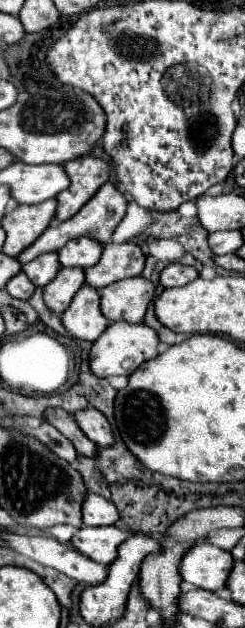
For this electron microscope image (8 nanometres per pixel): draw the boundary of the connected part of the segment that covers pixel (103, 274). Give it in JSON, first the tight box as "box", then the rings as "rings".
{"box":[85,243,145,289],"rings":[[[107,243],[99,263],[85,271],[85,281],[95,289],[103,289],[119,279],[141,275],[143,267],[145,253],[137,243]]]}

